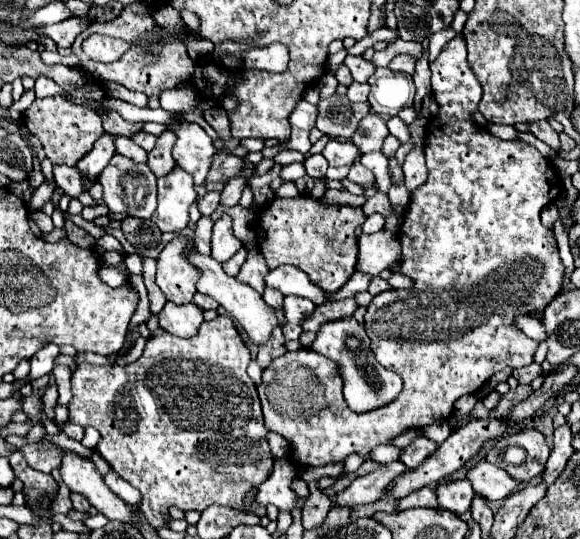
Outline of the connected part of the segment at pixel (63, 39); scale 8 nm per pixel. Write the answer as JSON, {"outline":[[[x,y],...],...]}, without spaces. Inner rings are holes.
{"outline":[[[68,18],[66,22],[60,22],[56,26],[44,26],[44,34],[50,36],[58,48],[70,48],[74,38],[90,24],[88,18]]]}

